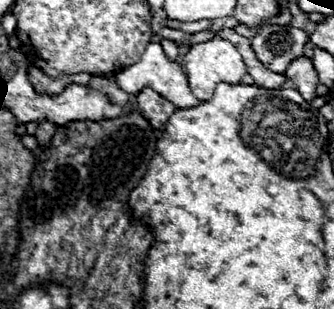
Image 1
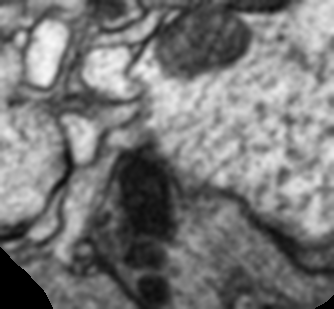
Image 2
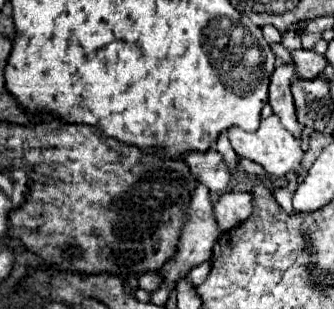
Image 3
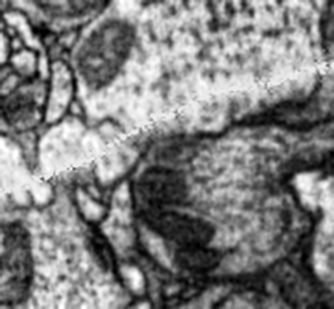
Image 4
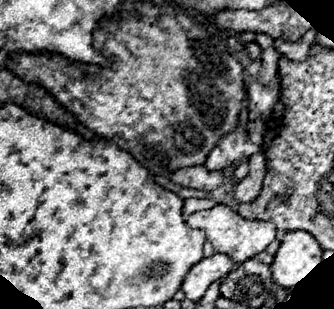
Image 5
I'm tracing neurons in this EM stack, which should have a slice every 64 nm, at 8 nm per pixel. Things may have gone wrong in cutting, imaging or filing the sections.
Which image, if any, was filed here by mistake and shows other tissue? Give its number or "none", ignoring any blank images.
none

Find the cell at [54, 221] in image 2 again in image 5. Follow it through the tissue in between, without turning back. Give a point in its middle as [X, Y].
[300, 50]

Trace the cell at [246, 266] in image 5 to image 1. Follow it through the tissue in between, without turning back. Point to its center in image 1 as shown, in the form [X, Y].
[277, 45]

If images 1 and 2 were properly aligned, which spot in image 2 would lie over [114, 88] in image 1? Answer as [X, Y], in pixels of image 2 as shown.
[83, 171]

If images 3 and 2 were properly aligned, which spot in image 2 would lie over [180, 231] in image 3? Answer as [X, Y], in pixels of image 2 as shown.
[98, 193]

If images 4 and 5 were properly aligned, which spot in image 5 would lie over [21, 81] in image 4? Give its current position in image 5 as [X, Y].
[234, 307]

